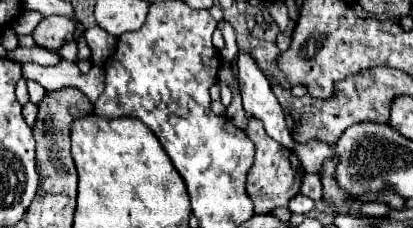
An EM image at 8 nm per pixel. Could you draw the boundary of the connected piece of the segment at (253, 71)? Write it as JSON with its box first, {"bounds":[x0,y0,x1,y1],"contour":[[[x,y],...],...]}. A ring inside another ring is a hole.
{"bounds":[238,50,294,150],"contour":[[[240,50],[238,66],[238,80],[240,80],[240,94],[244,102],[244,110],[252,116],[262,120],[264,130],[270,138],[274,138],[284,148],[294,150],[294,140],[286,128],[282,106],[276,102],[276,96],[270,88],[268,78],[258,68],[256,60]]]}

